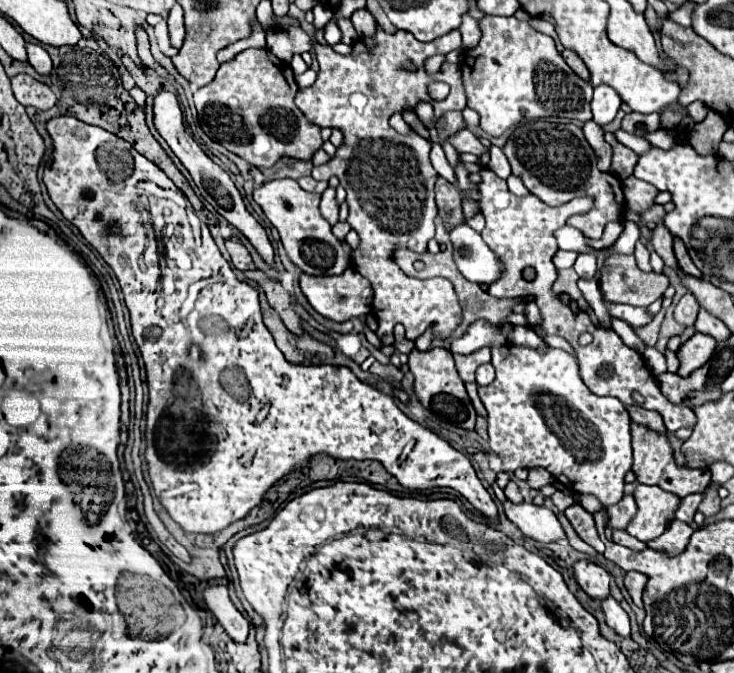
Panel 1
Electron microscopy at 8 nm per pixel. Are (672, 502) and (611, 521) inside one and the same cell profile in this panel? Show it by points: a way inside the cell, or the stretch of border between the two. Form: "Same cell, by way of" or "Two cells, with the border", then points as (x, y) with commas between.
Two cells, with the border (625, 530), (627, 528), (628, 522), (631, 521), (631, 519), (635, 516), (636, 513), (635, 498), (632, 495)

